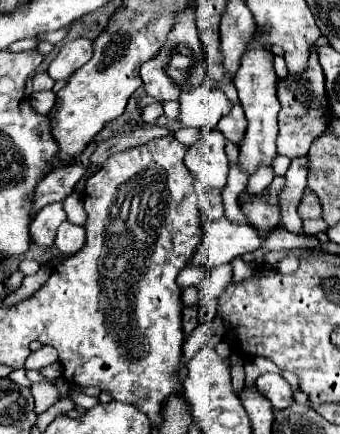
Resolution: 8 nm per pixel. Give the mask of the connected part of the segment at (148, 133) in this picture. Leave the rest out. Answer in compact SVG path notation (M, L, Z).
M137 127L137 129L131 129L131 131L125 131L125 133L119 133L107 141L103 141L95 153L91 155L89 159L89 169L85 171L85 175L81 177L81 181L89 179L91 175L95 175L103 165L105 161L111 157L111 155L117 155L117 153L123 153L131 147L137 147L137 145L143 145L155 137L163 137L163 135L171 135L171 131L163 129L163 127Z

